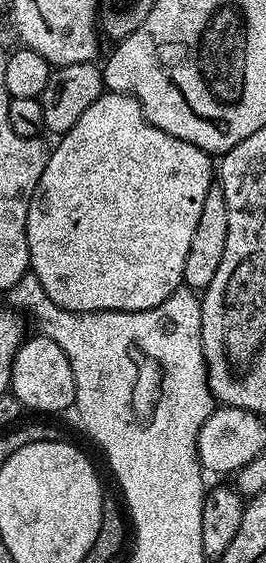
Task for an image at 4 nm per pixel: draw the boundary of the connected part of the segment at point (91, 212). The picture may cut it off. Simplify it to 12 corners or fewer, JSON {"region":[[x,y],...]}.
{"region":[[99,95],[47,156],[30,270],[66,311],[183,283],[212,156]]}

